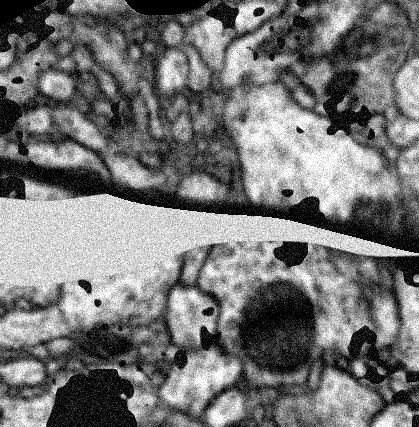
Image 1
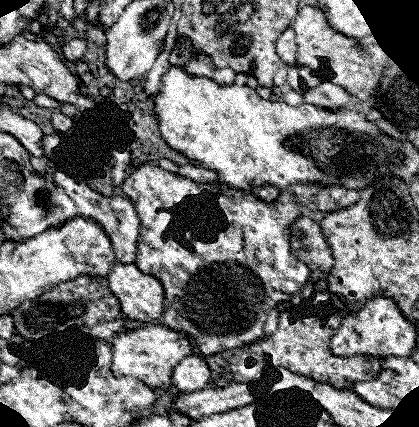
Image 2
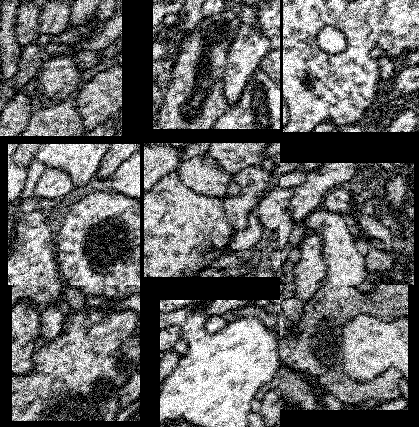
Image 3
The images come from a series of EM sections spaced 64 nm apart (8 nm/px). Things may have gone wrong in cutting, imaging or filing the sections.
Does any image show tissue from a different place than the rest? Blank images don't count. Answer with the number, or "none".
none

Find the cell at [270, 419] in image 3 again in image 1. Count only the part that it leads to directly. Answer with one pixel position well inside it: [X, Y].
[404, 131]

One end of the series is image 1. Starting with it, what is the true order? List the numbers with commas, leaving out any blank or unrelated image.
1, 2, 3

